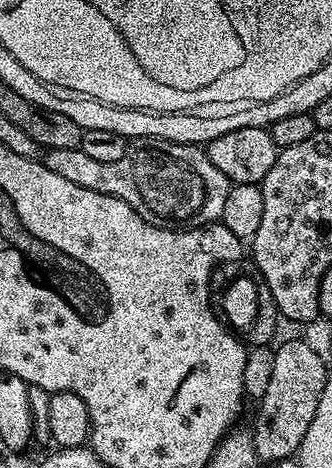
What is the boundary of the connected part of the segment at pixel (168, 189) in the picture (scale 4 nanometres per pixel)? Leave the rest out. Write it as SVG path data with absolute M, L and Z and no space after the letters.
M132 140L117 162L97 162L79 147L69 150L46 149L45 163L53 174L61 174L85 190L109 194L125 202L145 222L158 228L201 228L216 223L225 210L232 183L209 162L206 151L198 144L178 144L164 140Z

